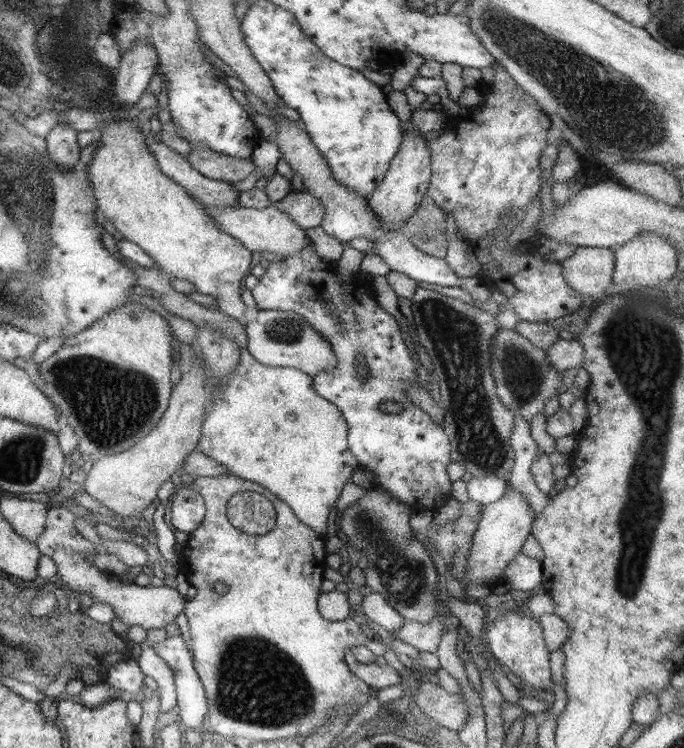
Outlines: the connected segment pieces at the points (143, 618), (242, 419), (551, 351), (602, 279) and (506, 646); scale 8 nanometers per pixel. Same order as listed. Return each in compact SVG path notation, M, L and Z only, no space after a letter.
M60 507L47 512L44 532L38 537L36 545L44 556L49 556L57 564L57 574L64 582L64 587L74 598L79 598L83 592L89 592L94 602L108 604L115 617L122 620L126 626L142 626L149 632L156 628L166 628L175 622L176 616L184 610L186 597L182 597L178 589L164 586L139 586L136 583L126 583L120 578L103 572L88 559L89 554L98 554L94 543L78 533L74 521L77 514Z
M244 347L241 351L238 366L234 372L224 380L224 384L218 384L210 392L208 388L208 412L203 420L201 437L199 440L199 450L206 456L218 461L218 464L225 466L227 472L232 475L239 476L244 480L249 480L256 484L261 484L266 490L275 494L280 500L283 500L290 506L294 515L304 524L307 524L314 532L326 535L326 523L332 507L337 504L337 500L346 484L351 482L351 475L360 465L356 457L350 452L347 443L348 425L344 416L337 406L334 406L330 401L322 398L315 390L312 382L313 378L306 375L304 372L290 367L266 367L258 363L256 358L249 353L249 350Z
M577 335L570 340L559 338L546 352L552 370L556 372L564 372L572 368L580 370L583 367L585 350Z
M579 247L570 259L561 262L565 281L584 299L607 295L613 285L613 249Z
M508 610L506 615L497 617L496 621L487 628L487 640L493 656L500 661L501 665L506 664L516 676L530 684L531 688L553 690L548 664L550 654L544 643L542 627L538 620L524 615L521 611L514 613Z

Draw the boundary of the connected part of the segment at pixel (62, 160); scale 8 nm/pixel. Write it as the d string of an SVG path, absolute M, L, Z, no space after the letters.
M61 122L44 138L47 144L49 158L55 161L59 168L74 166L80 160L81 148L76 138L78 132Z

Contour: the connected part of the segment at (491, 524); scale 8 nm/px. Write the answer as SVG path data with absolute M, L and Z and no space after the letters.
M513 487L507 489L498 502L483 506L480 522L471 538L469 558L465 566L465 584L462 586L480 584L491 588L495 579L499 581L505 568L521 553L526 537L532 533L534 521L525 496Z

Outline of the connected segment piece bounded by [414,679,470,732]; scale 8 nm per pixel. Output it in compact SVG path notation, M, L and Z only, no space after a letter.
M427 679L420 684L414 702L424 716L451 731L460 732L470 716L468 706L460 693L452 695L442 688L435 687Z

